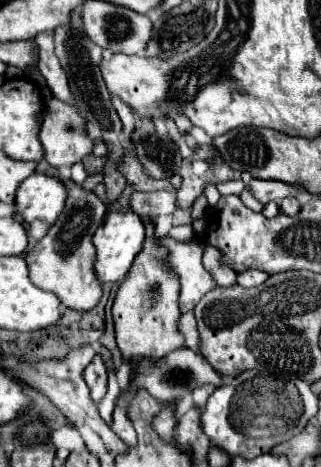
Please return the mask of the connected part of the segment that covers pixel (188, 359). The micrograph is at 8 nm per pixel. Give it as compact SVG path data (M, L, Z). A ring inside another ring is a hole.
M182 347L182 349L176 349L172 353L168 353L168 357L162 357L158 361L150 361L150 359L140 359L140 361L134 361L132 367L130 367L130 381L128 385L122 389L118 401L116 401L116 409L112 413L112 419L114 419L114 433L128 445L136 445L136 431L132 427L132 421L128 419L128 407L130 407L130 401L136 397L136 391L140 389L146 389L154 399L158 399L160 403L164 403L166 407L162 411L158 411L152 419L152 429L160 435L160 439L164 439L164 443L170 443L172 437L174 437L174 427L176 427L176 403L182 401L188 391L188 387L200 387L200 385L206 385L206 383L212 383L216 387L224 385L222 377L218 371L214 371L214 367L198 353L194 353L190 347Z

